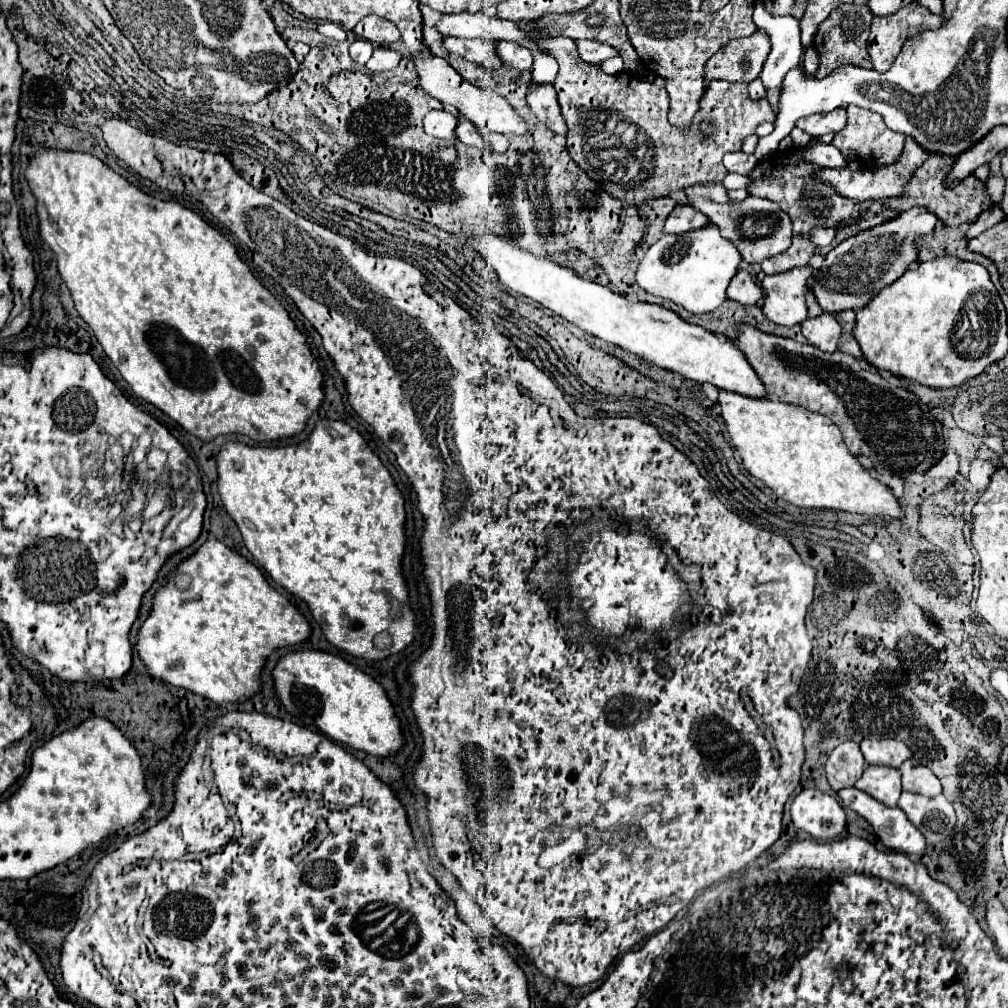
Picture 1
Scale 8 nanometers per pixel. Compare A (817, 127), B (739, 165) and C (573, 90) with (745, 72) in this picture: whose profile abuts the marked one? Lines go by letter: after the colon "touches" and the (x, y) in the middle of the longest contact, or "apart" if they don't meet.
A: apart
B: apart
C: touches (727, 80)

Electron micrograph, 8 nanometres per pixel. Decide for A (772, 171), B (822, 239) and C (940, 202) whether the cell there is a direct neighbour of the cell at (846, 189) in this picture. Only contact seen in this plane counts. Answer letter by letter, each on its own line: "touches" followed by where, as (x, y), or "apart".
A: touches (837, 189)
B: apart
C: touches (905, 185)

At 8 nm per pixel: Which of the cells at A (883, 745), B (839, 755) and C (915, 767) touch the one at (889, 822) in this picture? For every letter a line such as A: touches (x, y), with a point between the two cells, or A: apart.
A: apart
B: touches (845, 787)
C: apart

